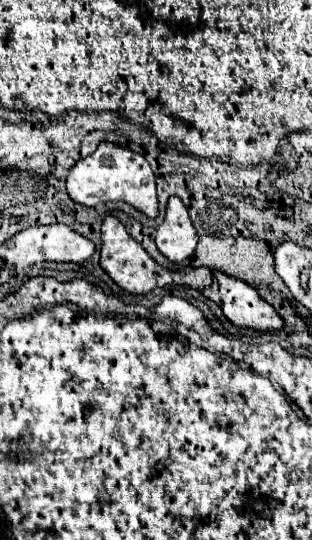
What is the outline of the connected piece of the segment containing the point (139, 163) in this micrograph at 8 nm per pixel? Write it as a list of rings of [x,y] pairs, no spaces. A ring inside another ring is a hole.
[[[110,141],[100,143],[92,155],[76,161],[76,165],[68,173],[66,187],[68,195],[76,203],[86,207],[94,207],[98,203],[108,203],[108,201],[124,201],[148,217],[158,217],[154,171],[150,169],[148,161],[140,153],[134,153],[132,149],[120,147]]]

